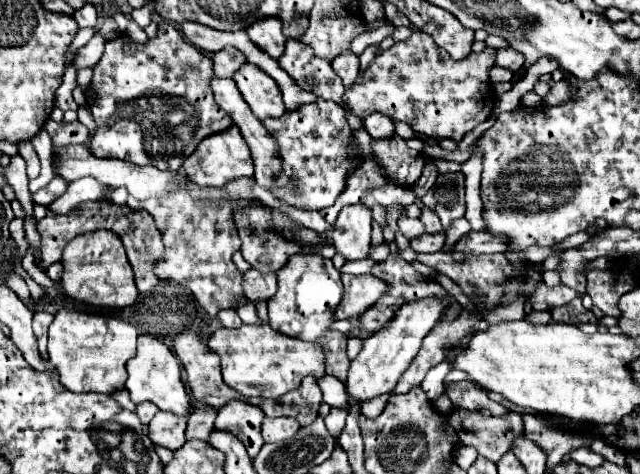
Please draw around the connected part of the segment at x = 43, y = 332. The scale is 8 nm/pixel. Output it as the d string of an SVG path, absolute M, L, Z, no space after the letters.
M38 311L34 315L34 335L38 339L38 349L40 349L40 355L42 359L48 361L48 353L46 353L46 337L48 337L48 327L50 323L54 321L54 315L46 313L46 311Z

